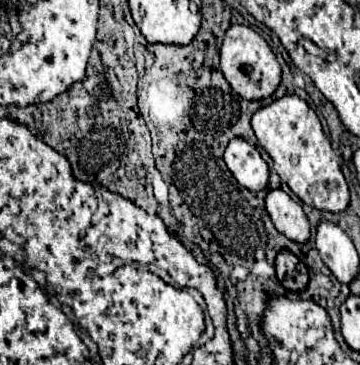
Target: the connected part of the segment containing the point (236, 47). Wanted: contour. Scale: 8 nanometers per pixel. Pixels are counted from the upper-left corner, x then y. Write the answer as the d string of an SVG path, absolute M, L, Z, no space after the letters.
M231 25L225 31L223 45L221 45L221 71L235 93L239 93L243 99L265 99L275 93L275 89L281 83L281 65L267 45L267 41L255 33L251 27L245 25Z

